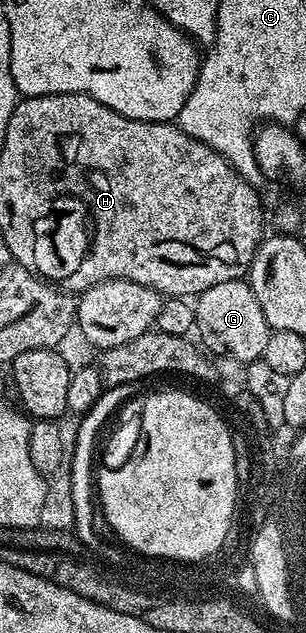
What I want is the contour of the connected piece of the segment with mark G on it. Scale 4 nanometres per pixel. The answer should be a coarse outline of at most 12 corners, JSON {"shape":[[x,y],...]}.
{"shape":[[248,281],[196,295],[196,333],[214,355],[261,358],[271,331]]}

